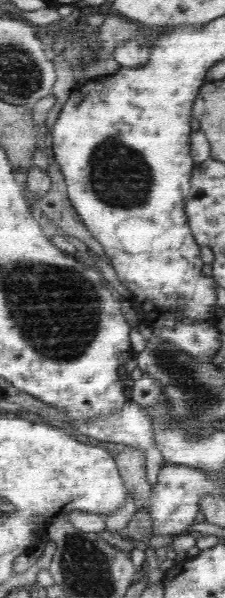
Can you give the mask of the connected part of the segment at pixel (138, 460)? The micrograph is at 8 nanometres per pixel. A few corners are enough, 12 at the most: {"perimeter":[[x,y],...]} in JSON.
{"perimeter":[[126,447],[115,459],[137,511],[153,494],[145,451]]}

